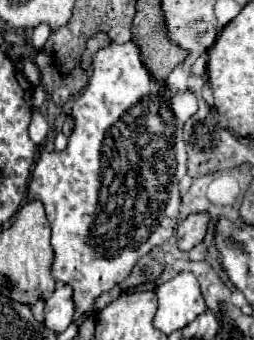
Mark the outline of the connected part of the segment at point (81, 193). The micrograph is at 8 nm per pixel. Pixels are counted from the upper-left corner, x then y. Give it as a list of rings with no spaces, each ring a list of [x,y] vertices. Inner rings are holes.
[[[127,42],[127,44],[109,44],[105,48],[101,48],[95,56],[93,56],[93,74],[89,84],[85,86],[85,90],[81,92],[81,96],[75,100],[73,110],[71,110],[71,118],[75,122],[75,128],[71,132],[69,138],[69,146],[63,152],[43,152],[35,170],[33,170],[33,178],[29,182],[27,188],[27,202],[31,200],[39,200],[45,206],[45,214],[47,220],[51,224],[51,244],[55,248],[55,262],[53,262],[53,276],[65,284],[69,284],[73,288],[73,300],[75,300],[75,308],[79,312],[83,312],[85,316],[93,316],[93,302],[101,292],[111,290],[115,284],[119,284],[121,280],[125,280],[129,276],[129,272],[133,270],[133,266],[137,264],[137,260],[141,256],[145,256],[153,246],[161,246],[165,240],[169,240],[177,228],[177,220],[179,220],[179,204],[181,204],[181,194],[177,188],[177,182],[185,176],[187,172],[187,152],[185,152],[185,142],[183,142],[183,124],[187,118],[191,118],[197,112],[197,100],[191,92],[185,92],[183,96],[173,94],[165,82],[153,80],[149,76],[149,70],[141,64],[141,56],[137,52],[137,44]]]

